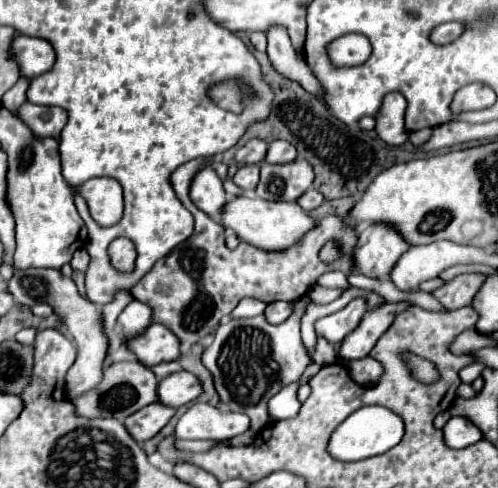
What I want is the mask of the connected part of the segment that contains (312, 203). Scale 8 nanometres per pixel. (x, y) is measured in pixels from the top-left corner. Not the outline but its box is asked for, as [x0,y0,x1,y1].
[296,189,324,211]

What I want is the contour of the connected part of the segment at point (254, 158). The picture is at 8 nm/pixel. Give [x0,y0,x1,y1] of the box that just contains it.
[236,139,268,163]

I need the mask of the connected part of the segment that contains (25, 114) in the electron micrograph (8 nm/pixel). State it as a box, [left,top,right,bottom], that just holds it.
[18,103,68,137]

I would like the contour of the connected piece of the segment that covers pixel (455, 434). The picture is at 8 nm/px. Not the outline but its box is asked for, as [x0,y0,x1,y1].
[442,417,482,449]

